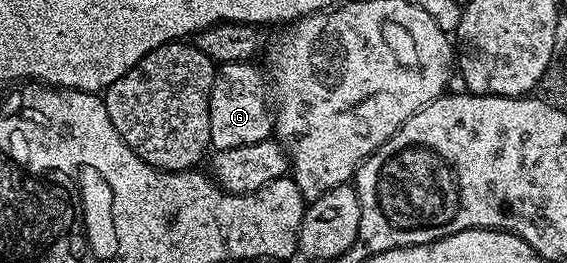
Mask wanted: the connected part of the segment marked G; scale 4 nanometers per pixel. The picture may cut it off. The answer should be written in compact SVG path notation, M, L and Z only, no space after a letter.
M254 61L225 62L216 69L209 96L209 136L212 151L241 148L272 137L273 106L269 101L269 82L264 71L259 71L255 65Z

